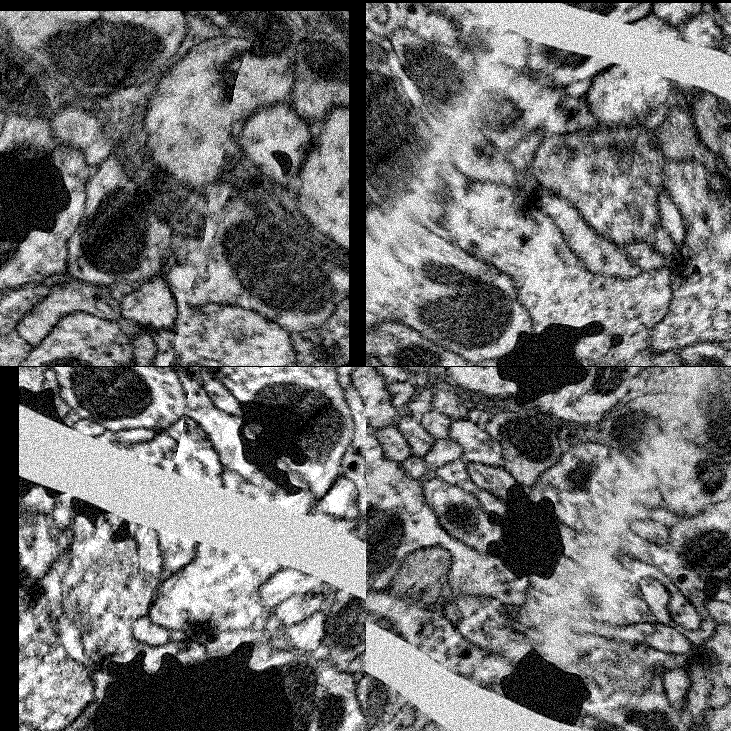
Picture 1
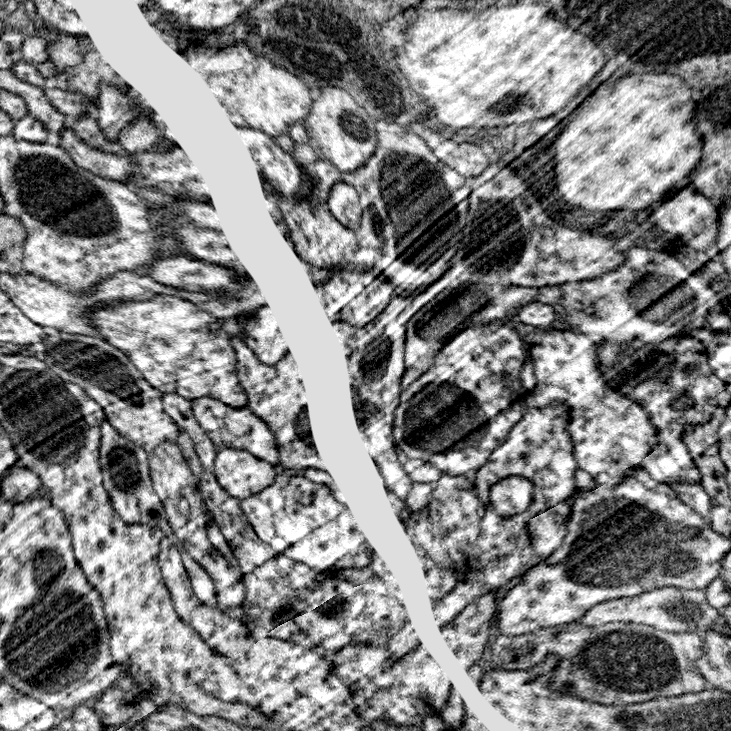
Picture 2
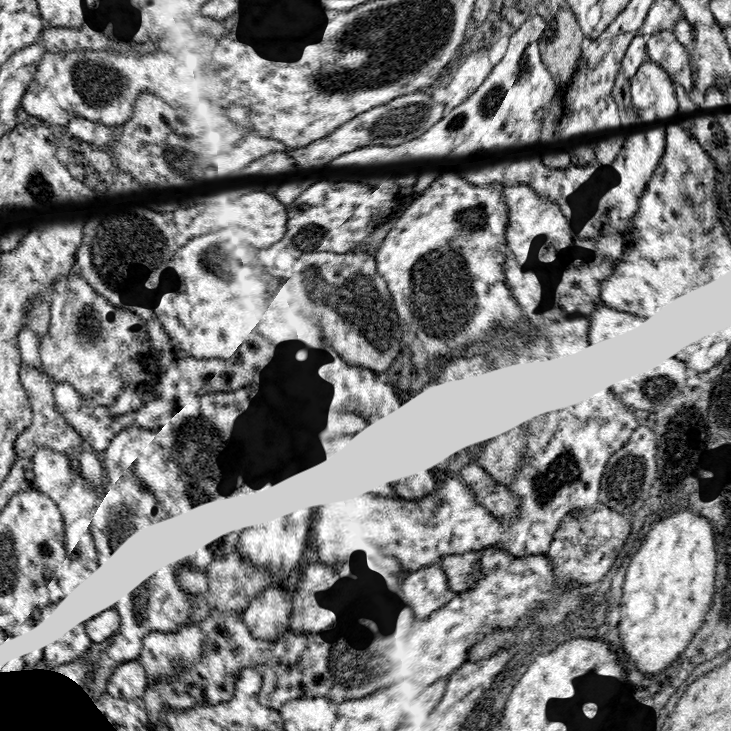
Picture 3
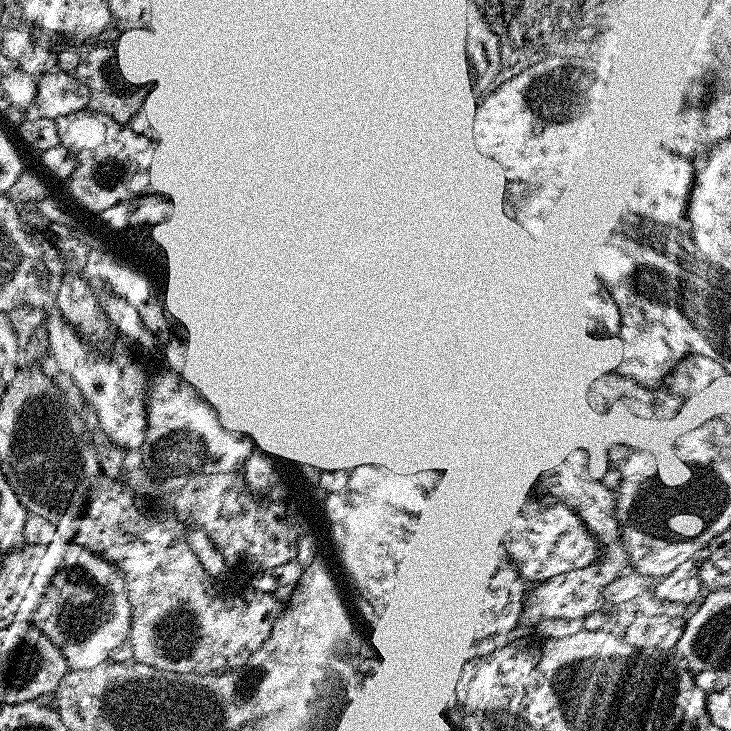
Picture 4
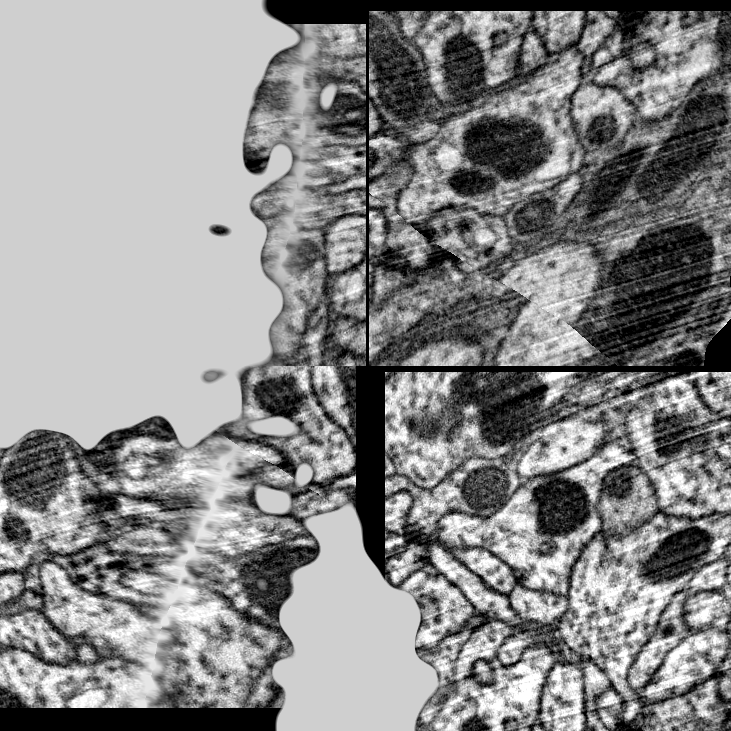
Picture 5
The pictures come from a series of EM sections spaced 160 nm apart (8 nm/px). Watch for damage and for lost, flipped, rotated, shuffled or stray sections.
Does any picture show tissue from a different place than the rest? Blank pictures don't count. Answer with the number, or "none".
none

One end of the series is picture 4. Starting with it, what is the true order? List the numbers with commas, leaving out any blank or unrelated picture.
4, 1, 2, 5, 3

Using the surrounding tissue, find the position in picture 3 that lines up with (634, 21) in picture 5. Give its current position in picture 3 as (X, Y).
(627, 233)

